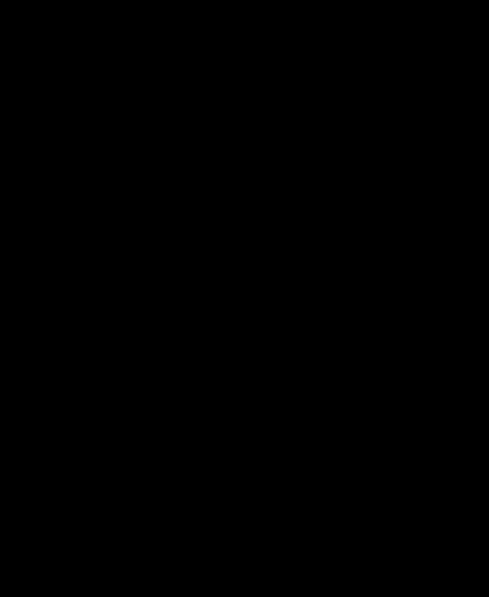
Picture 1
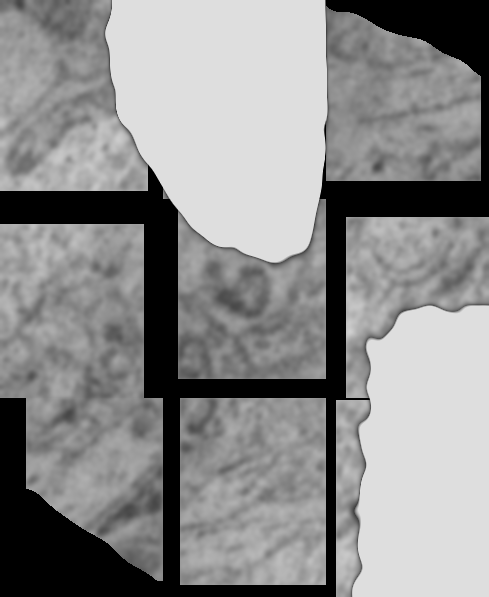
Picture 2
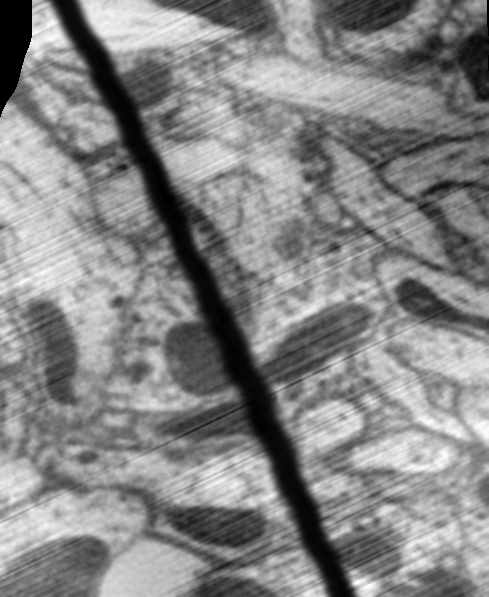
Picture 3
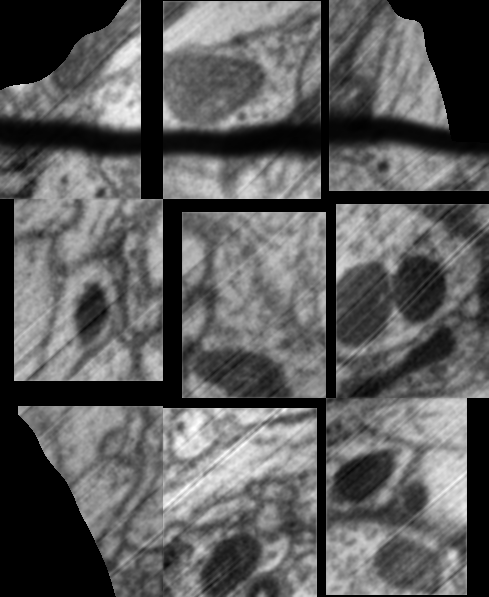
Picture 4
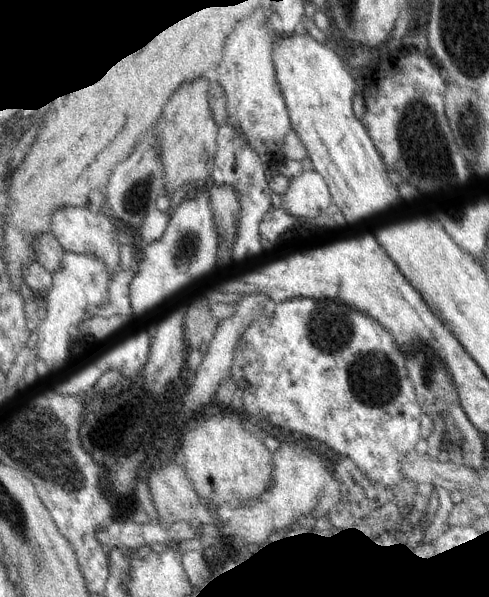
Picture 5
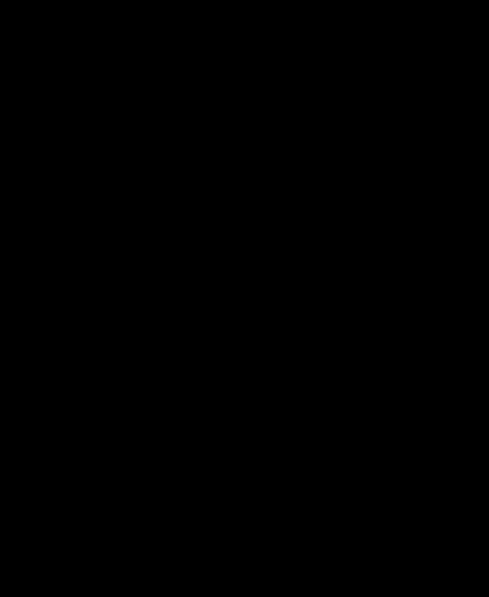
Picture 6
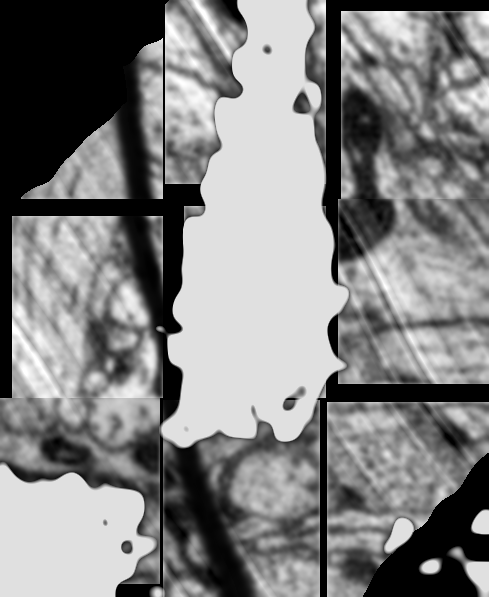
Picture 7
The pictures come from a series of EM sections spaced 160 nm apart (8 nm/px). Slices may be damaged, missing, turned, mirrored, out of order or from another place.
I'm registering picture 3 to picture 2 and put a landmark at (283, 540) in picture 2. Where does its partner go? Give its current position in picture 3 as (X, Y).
(445, 175)

